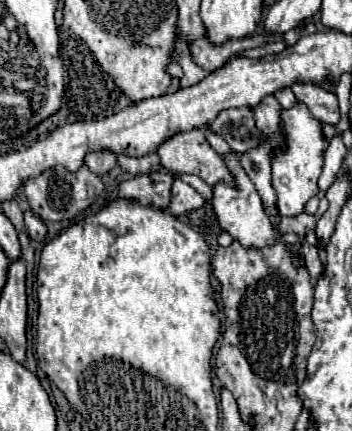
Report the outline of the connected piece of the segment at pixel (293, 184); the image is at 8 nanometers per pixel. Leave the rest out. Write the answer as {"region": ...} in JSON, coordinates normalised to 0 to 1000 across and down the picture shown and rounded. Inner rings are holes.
{"region":[[[841,237],[830,251],[801,255],[801,311],[807,311],[807,339],[778,348],[773,367],[773,432],[790,455],[790,492],[801,501],[847,501],[864,492],[869,469],[903,450],[903,408],[915,399],[920,381],[920,348],[932,343],[932,325],[915,306],[915,283],[898,278],[881,255]]]}

